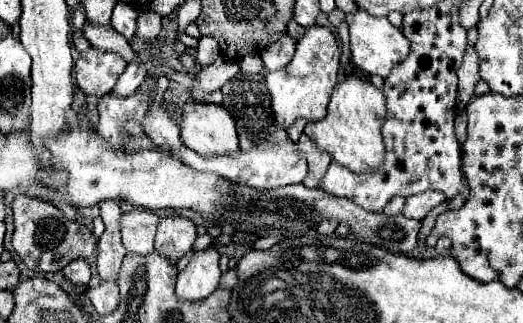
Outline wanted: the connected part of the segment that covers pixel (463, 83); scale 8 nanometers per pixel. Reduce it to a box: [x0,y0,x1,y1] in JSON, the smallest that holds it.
[457,48,481,104]

